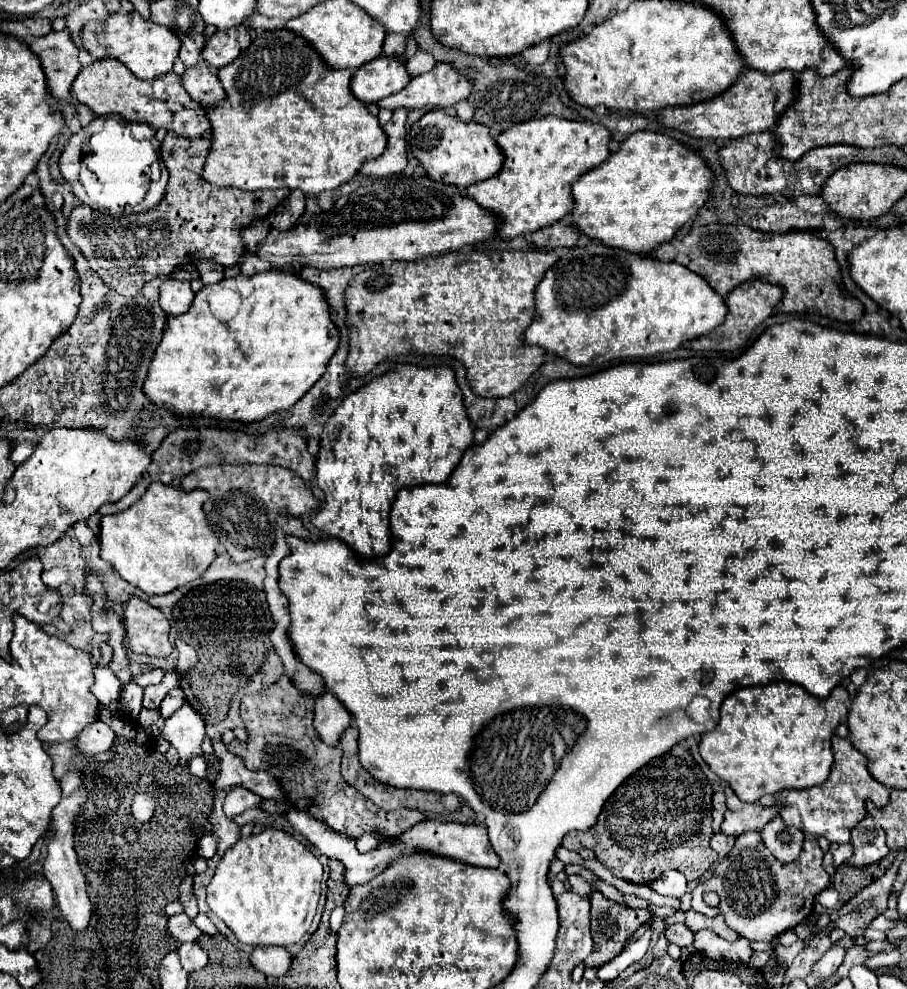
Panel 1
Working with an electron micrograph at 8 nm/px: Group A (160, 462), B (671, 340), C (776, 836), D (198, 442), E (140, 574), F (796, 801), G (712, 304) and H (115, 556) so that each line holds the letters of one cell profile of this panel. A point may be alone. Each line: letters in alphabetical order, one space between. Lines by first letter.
A D
B G
C
E H
F

